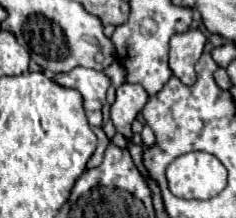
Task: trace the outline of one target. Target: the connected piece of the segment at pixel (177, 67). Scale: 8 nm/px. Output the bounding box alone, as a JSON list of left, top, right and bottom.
[169,30,205,86]

